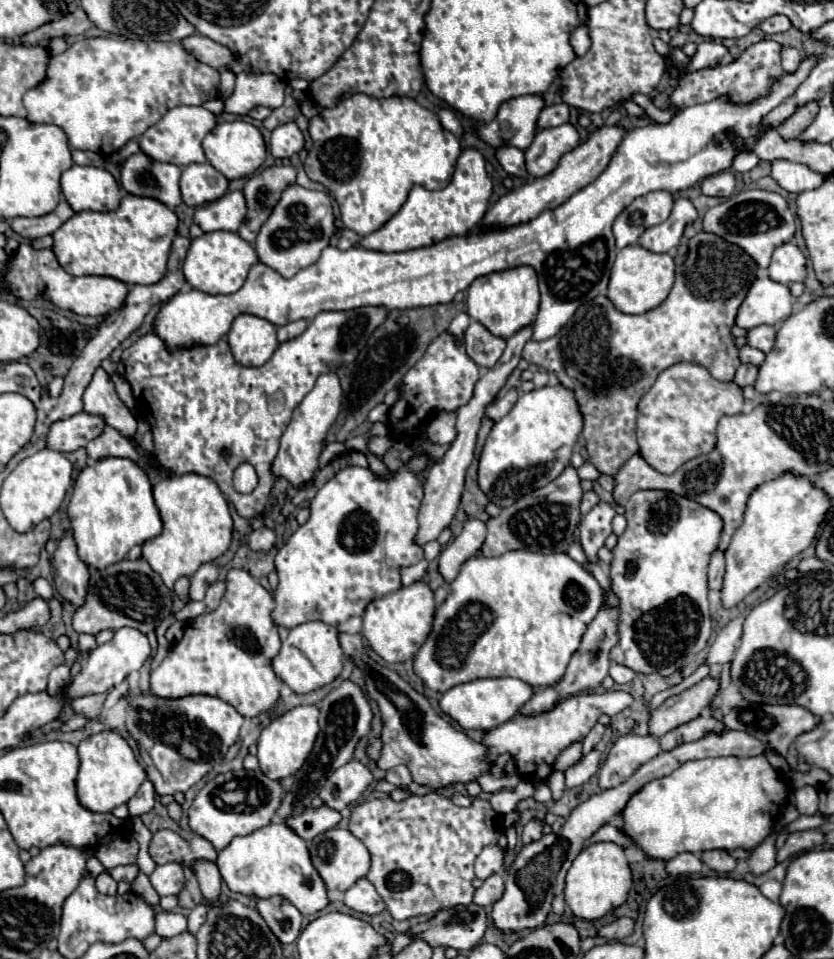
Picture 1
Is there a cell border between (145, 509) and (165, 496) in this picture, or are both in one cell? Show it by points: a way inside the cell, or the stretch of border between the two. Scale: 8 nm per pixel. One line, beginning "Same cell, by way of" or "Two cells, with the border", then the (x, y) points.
Two cells, with the border (142, 546), (148, 539), (157, 537), (163, 529), (160, 512), (152, 495), (153, 482)

